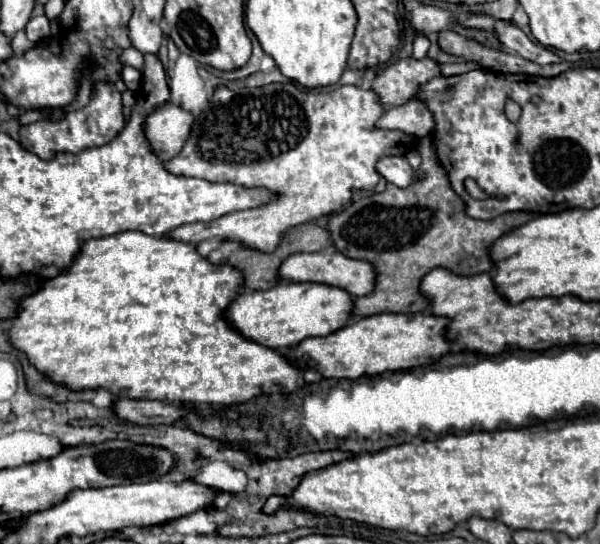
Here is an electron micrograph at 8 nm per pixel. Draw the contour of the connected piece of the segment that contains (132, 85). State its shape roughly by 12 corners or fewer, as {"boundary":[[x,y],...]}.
{"boundary":[[129,65],[123,69],[127,89],[137,91],[141,85],[141,73]]}

